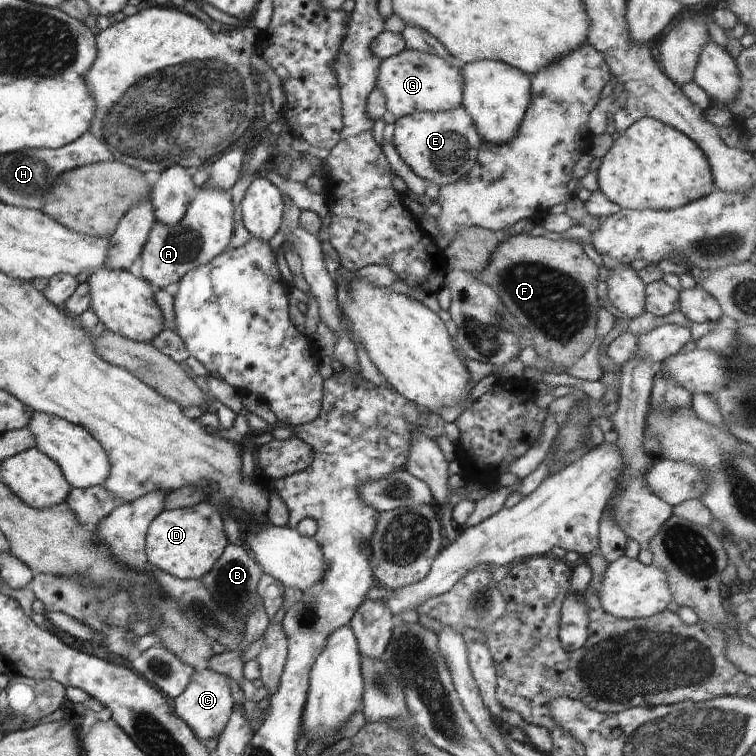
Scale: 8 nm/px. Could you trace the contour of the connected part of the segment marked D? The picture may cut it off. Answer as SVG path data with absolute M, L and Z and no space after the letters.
M208 501L187 509L163 510L150 522L145 538L148 562L181 579L201 579L206 576L229 543L221 514Z

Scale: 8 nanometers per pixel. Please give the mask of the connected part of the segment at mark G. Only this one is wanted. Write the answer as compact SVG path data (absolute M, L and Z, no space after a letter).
M402 50L380 62L376 86L386 98L386 108L395 118L415 112L446 112L461 105L464 92L461 63L444 60L436 54L424 54L418 50Z

